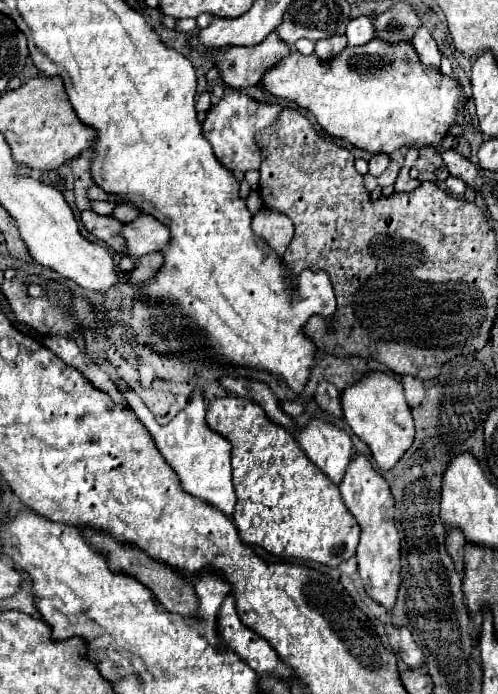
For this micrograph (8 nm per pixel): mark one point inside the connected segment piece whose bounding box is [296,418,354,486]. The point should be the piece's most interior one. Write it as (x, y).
(331, 448)

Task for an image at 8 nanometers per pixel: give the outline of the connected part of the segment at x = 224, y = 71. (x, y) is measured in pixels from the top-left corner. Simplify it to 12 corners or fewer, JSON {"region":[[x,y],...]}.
{"region":[[268,34],[256,46],[208,50],[226,86],[256,86],[266,70],[290,54]]}

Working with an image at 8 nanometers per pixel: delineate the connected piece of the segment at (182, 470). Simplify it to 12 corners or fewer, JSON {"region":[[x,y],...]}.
{"region":[[198,388],[166,426],[122,392],[182,490],[232,516],[230,448]]}

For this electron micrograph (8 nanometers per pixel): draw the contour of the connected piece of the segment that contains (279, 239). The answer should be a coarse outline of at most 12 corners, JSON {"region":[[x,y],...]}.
{"region":[[262,208],[252,230],[278,254],[292,240],[294,224],[278,210]]}

